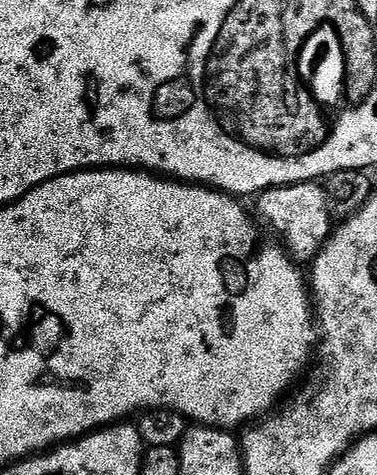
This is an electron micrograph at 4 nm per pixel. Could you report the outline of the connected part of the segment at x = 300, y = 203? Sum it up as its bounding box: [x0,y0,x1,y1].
[257,182,331,263]

